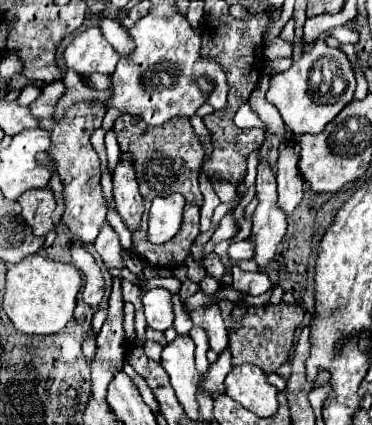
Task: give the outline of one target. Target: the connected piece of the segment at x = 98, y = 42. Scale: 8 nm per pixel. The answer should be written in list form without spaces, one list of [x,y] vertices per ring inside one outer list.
[[[97,26],[85,28],[75,34],[69,46],[63,50],[65,66],[71,68],[75,74],[113,74],[119,54],[115,48],[103,38]]]

